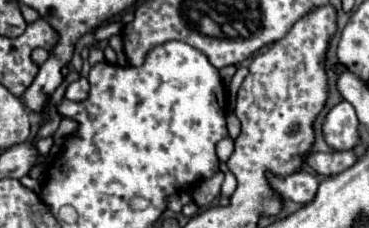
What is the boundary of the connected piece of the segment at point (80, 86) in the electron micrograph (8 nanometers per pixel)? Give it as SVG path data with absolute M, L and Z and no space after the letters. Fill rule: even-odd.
M82 77L82 79L78 79L78 81L74 81L74 83L70 83L68 85L68 89L66 89L66 99L70 99L70 101L84 101L86 97L88 97L88 91L90 91L90 83L88 83L88 79L86 77Z

